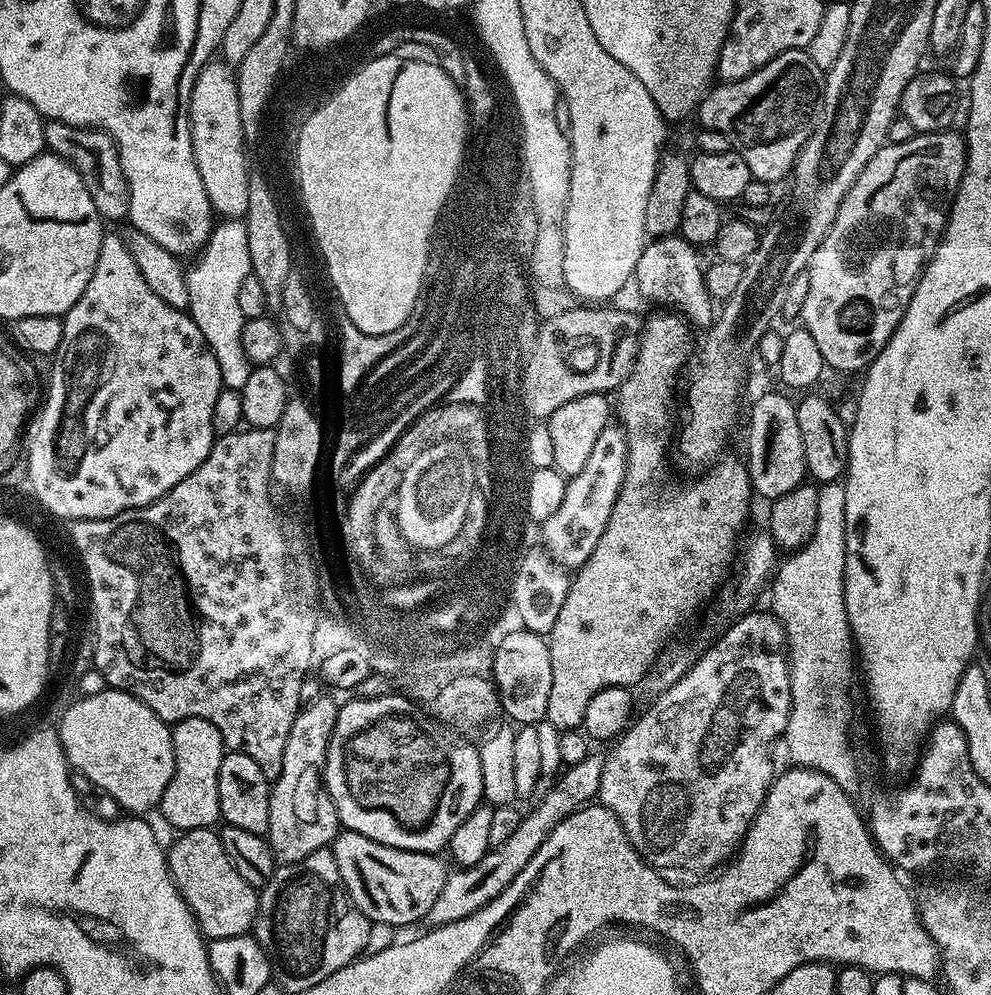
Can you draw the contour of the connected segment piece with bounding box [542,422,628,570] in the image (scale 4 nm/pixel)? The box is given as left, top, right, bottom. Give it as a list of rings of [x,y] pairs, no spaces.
[[[609,422],[602,434],[598,434],[598,442],[594,442],[594,451],[590,453],[586,466],[582,466],[582,470],[568,480],[562,506],[542,520],[543,547],[552,553],[562,567],[569,570],[580,568],[588,561],[590,554],[594,554],[594,546],[598,546],[598,538],[602,538],[610,522],[614,502],[624,485],[627,465],[628,433],[619,423]]]

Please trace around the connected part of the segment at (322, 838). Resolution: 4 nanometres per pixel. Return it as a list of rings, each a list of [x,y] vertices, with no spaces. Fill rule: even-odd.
[[[322,696],[296,713],[282,754],[282,773],[273,781],[266,839],[277,863],[293,864],[314,850],[329,847],[340,832],[337,808],[323,784],[326,750],[337,721],[339,703]]]

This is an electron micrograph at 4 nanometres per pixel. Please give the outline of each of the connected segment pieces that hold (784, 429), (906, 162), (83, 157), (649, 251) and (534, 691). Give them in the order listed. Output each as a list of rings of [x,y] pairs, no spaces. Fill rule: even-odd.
[[[771,390],[756,398],[752,404],[752,417],[748,420],[748,476],[752,479],[752,491],[757,497],[765,496],[768,502],[790,494],[800,484],[805,483],[804,447],[802,446],[802,430],[798,426],[796,404],[783,391]]]
[[[949,130],[945,133],[912,134],[909,140],[885,143],[878,154],[866,162],[862,174],[858,174],[846,198],[842,198],[842,206],[838,206],[838,214],[826,238],[822,238],[807,266],[810,294],[806,294],[806,302],[799,315],[802,327],[814,342],[818,342],[818,350],[822,350],[822,358],[829,369],[863,373],[874,358],[882,354],[886,342],[890,342],[894,330],[900,325],[920,275],[940,244],[940,237],[948,224],[948,211],[952,209],[962,182],[968,146],[961,140],[961,133],[959,136],[956,130]],[[944,140],[948,144],[956,144],[960,140],[953,156],[948,156],[944,149]]]
[[[50,120],[44,125],[44,146],[47,151],[53,152],[55,156],[61,156],[66,162],[70,162],[70,166],[74,166],[74,170],[78,170],[82,182],[86,182],[86,190],[90,190],[90,198],[94,198],[94,206],[101,218],[105,221],[128,220],[130,190],[126,182],[126,174],[122,170],[120,151],[117,150],[116,142],[109,132],[102,132],[99,128],[75,128],[66,122]]]
[[[679,234],[649,239],[636,263],[634,288],[636,284],[642,299],[683,316],[693,329],[707,330],[714,319],[714,301],[706,290],[704,268],[696,252],[694,245]]]
[[[519,630],[505,631],[500,645],[495,645],[492,661],[492,675],[496,690],[500,693],[500,707],[503,715],[517,725],[537,725],[548,715],[550,702],[550,650],[547,639],[541,633]]]

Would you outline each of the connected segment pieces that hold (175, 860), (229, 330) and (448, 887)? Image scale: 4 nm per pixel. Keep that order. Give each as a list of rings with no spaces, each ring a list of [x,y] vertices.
[[[195,828],[189,832],[180,832],[177,837],[177,840],[172,845],[169,843],[166,848],[168,869],[182,898],[194,914],[201,932],[208,940],[234,938],[251,933],[256,922],[260,897],[257,889],[252,888],[250,882],[246,882],[246,878],[242,878],[242,874],[238,874],[238,870],[234,870],[234,862],[230,862],[230,858],[226,858],[226,850],[222,850],[219,831],[212,828]]]
[[[221,219],[213,227],[204,247],[192,262],[192,269],[187,269],[184,278],[188,291],[186,311],[198,326],[198,330],[202,330],[202,338],[208,343],[208,349],[218,362],[221,385],[239,390],[244,387],[250,371],[249,362],[242,350],[241,330],[245,319],[238,306],[238,289],[242,287],[242,281],[252,275],[249,243],[243,219]]]
[[[590,754],[582,762],[567,765],[557,776],[556,785],[536,802],[536,809],[523,813],[518,830],[506,842],[493,847],[474,866],[457,867],[449,871],[442,886],[442,894],[438,894],[434,906],[430,906],[426,917],[427,923],[433,927],[440,927],[460,921],[482,910],[491,900],[496,900],[498,894],[502,894],[502,890],[506,890],[506,886],[510,886],[510,882],[518,878],[522,866],[526,866],[526,862],[534,858],[538,846],[542,846],[542,842],[552,833],[554,826],[558,826],[558,822],[565,820],[571,812],[577,812],[579,808],[585,807],[599,797],[604,761],[603,755]]]

